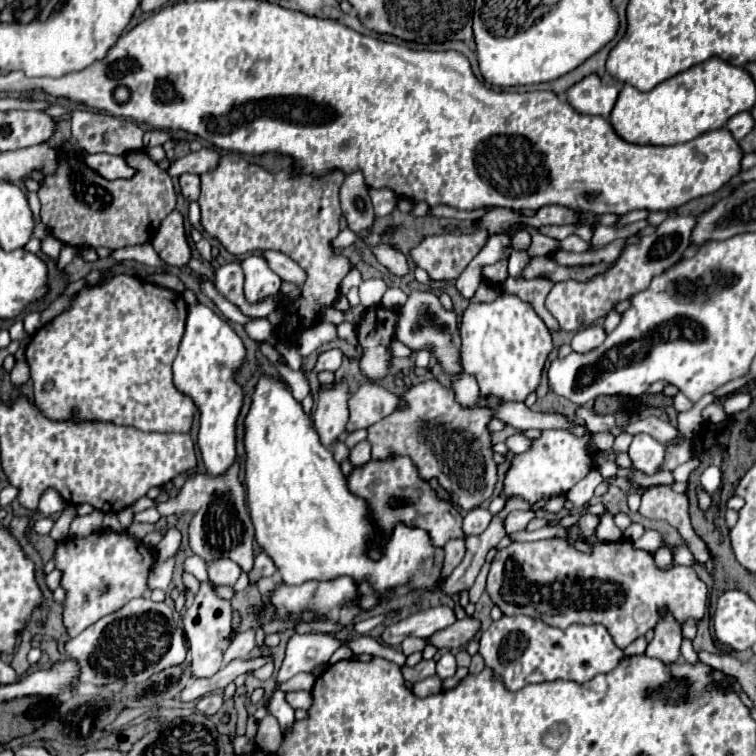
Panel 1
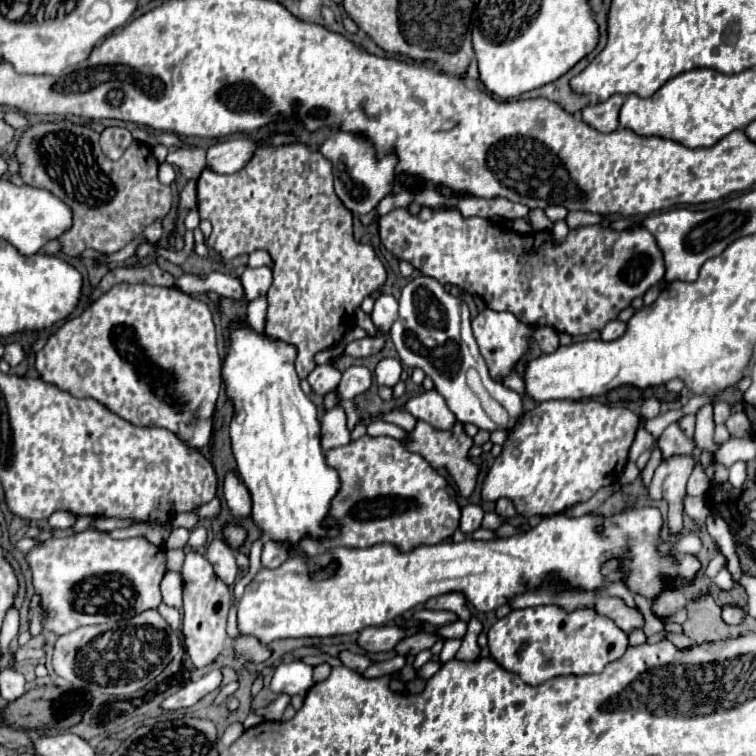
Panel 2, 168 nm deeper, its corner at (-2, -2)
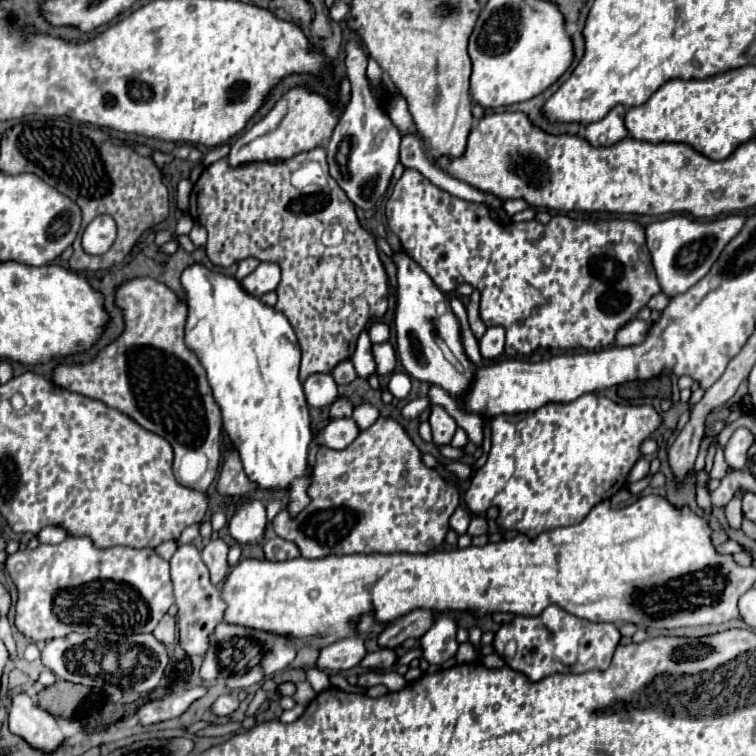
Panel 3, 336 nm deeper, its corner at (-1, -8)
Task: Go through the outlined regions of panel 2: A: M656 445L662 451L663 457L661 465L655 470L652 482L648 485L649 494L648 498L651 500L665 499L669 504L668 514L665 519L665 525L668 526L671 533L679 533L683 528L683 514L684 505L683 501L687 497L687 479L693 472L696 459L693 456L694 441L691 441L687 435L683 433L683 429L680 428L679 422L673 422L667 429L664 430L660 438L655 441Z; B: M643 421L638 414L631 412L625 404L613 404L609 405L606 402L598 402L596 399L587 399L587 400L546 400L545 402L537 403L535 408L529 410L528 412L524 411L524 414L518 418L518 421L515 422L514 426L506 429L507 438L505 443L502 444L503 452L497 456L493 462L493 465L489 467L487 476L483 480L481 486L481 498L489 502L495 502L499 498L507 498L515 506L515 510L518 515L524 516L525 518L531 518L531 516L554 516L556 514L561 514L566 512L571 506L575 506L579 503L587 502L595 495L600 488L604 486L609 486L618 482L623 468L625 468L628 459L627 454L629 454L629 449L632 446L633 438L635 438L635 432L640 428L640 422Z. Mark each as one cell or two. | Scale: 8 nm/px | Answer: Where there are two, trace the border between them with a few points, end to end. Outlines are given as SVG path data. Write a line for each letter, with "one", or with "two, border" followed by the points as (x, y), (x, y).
A: two, border (692, 455), (674, 454), (662, 460)
B: one

